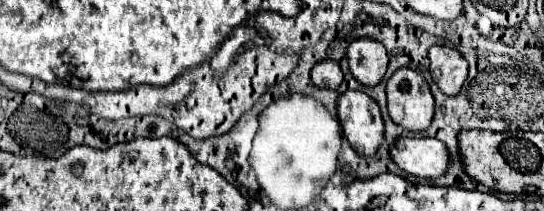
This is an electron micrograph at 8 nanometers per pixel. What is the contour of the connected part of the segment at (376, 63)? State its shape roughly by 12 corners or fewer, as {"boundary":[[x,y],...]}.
{"boundary":[[369,37],[347,47],[353,77],[379,85],[389,63],[385,47]]}

